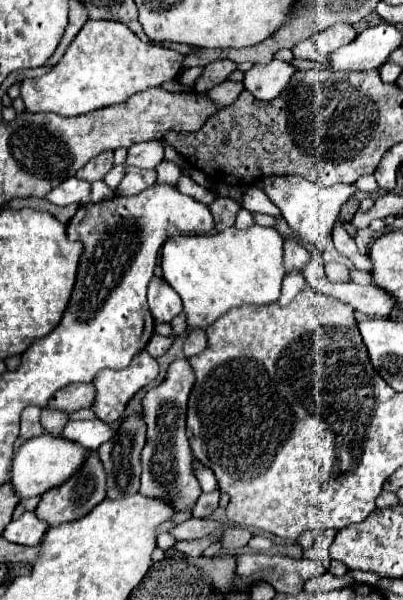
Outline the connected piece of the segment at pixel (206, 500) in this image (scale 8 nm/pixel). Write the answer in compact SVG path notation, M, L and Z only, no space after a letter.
M219 492L201 494L195 508L193 508L193 516L195 518L207 518L217 506L219 506Z

